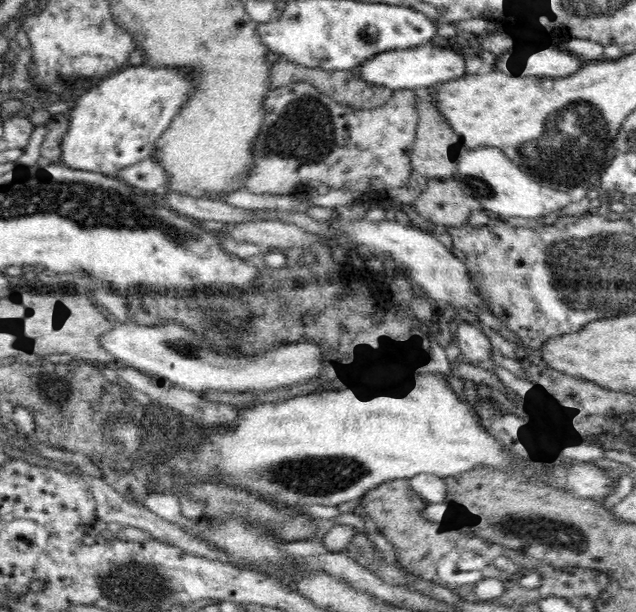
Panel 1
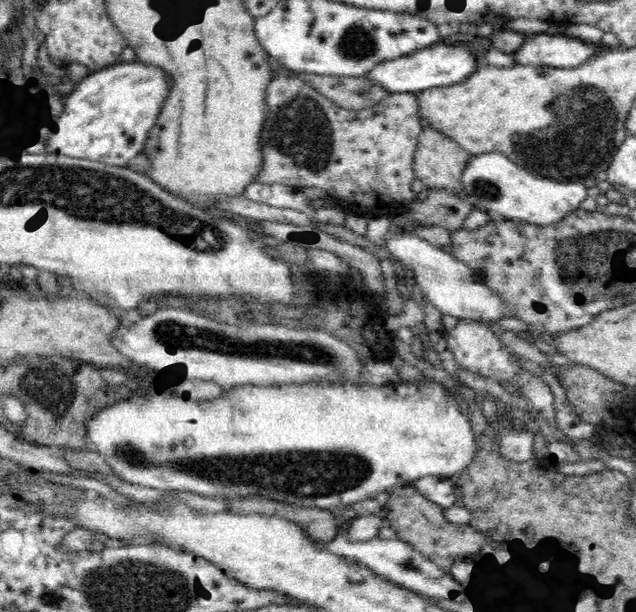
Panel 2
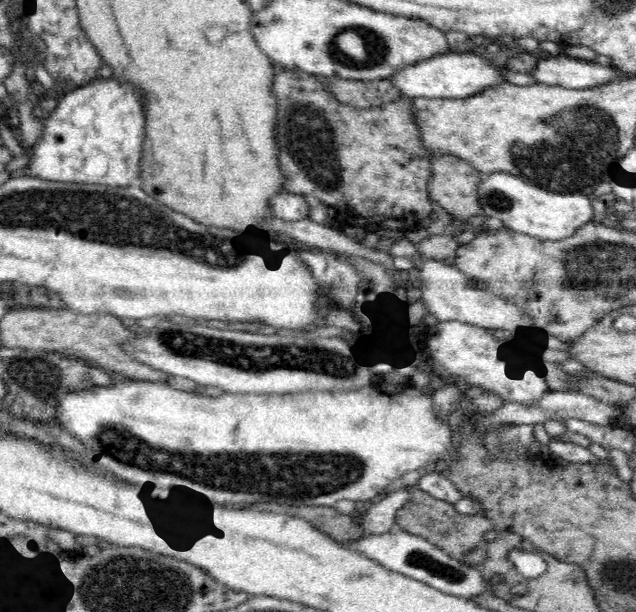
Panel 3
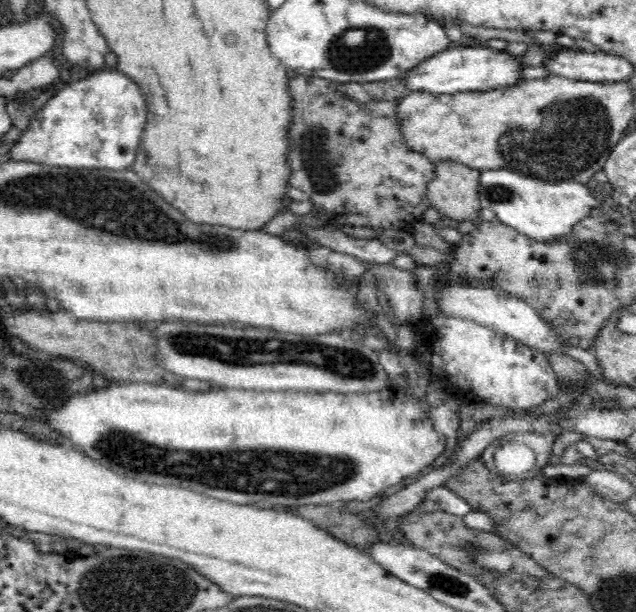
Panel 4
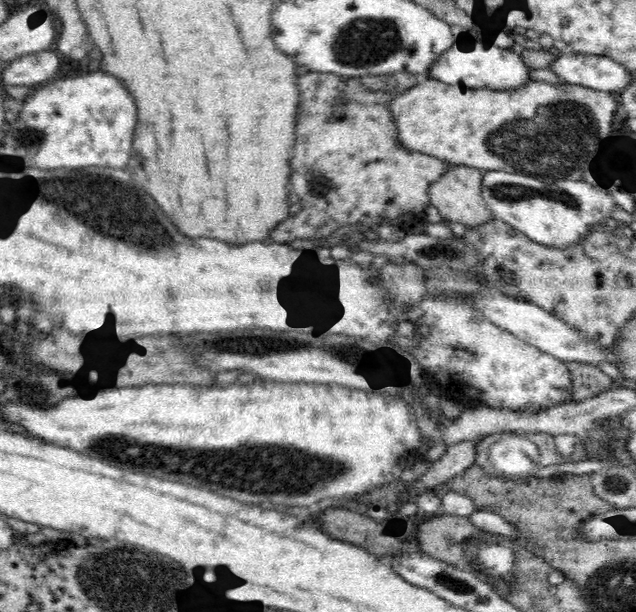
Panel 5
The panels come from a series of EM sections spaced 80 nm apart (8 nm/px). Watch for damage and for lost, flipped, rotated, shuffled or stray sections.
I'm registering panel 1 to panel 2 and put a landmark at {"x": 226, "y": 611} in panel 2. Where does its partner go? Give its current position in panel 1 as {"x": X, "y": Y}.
{"x": 212, "y": 604}

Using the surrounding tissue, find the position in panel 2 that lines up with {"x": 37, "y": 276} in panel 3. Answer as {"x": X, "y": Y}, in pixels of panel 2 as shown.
{"x": 36, "y": 262}

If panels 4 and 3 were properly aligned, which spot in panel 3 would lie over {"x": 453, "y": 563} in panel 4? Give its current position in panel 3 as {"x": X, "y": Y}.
{"x": 456, "y": 552}

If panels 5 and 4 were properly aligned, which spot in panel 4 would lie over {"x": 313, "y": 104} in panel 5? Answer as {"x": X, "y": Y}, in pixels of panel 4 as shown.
{"x": 310, "y": 108}

